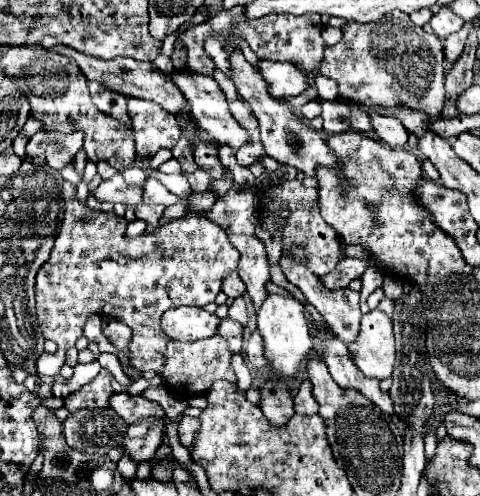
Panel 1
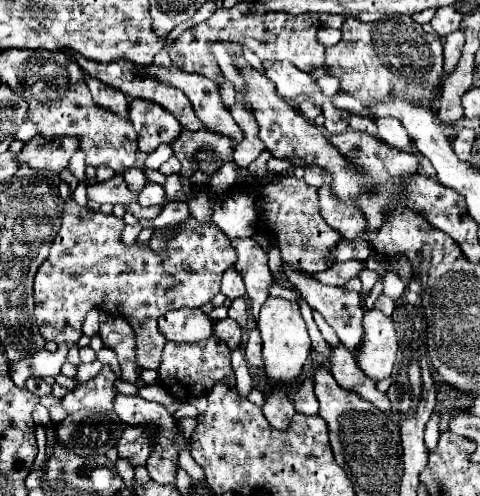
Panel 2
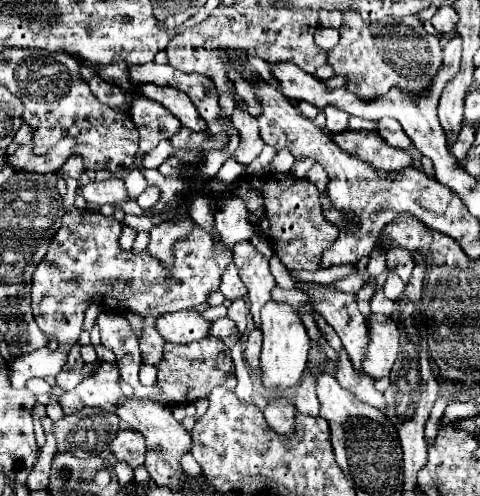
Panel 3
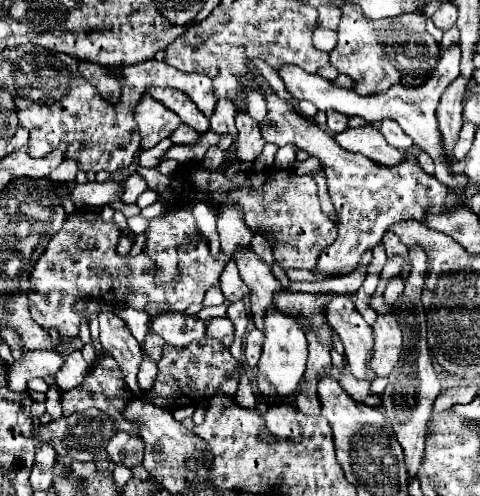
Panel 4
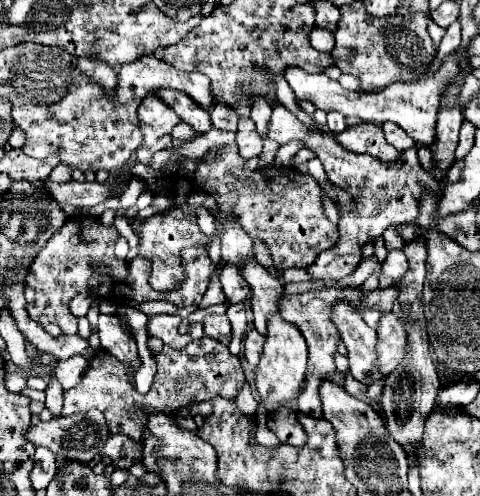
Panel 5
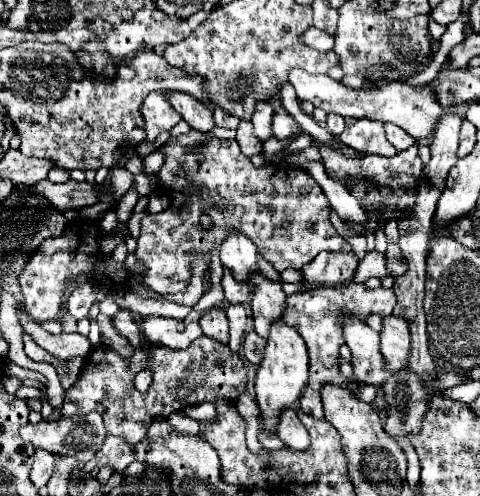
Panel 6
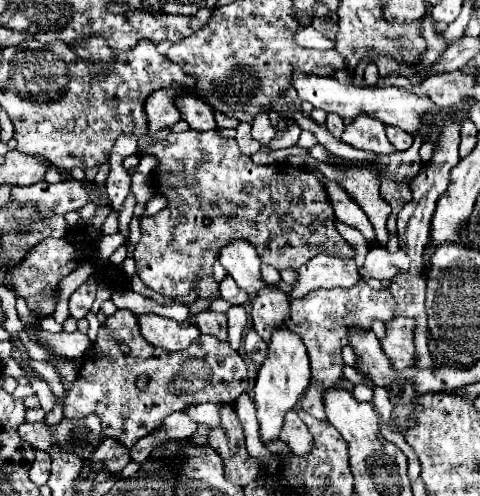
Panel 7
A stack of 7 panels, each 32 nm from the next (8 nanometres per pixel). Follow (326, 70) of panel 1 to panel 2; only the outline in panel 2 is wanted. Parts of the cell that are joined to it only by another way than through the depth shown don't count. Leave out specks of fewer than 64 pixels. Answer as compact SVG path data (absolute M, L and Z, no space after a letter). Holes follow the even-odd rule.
M394 16L364 28L364 22L346 18L342 40L326 48L328 74L340 80L340 90L360 100L364 106L386 102L388 98L404 98L412 104L432 106L438 110L438 98L442 96L442 40L436 34L428 34L420 24L412 24L410 16Z

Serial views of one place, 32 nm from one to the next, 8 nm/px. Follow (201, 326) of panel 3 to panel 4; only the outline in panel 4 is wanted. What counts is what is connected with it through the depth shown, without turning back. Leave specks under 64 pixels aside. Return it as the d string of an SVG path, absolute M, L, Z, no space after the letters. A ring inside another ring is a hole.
M166 312L152 318L152 330L170 346L184 346L206 336L206 322L180 312Z

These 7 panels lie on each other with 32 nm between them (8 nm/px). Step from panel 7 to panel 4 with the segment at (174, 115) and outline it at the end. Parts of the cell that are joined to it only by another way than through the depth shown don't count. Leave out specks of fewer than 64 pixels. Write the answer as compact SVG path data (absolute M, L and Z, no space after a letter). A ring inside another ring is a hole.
M150 96L140 98L134 108L134 120L142 138L142 150L154 148L160 140L168 138L180 126L180 120L176 120L176 116L172 116L172 112L164 108L164 104L156 104L156 100L152 100Z

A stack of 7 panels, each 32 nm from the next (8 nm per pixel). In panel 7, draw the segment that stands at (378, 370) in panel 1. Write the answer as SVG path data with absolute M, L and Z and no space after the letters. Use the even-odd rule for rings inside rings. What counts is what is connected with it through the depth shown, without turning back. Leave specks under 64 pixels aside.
M390 318L382 338L382 350L392 362L392 368L404 370L414 364L414 326L412 318Z

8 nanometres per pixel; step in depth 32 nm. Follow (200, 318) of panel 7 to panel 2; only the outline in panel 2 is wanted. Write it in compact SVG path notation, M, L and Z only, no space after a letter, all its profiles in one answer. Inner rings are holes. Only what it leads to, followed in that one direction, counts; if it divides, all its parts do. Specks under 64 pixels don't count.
M226 318L226 320L218 320L216 322L216 336L220 336L228 348L238 348L242 344L242 328L238 322L234 322L232 318Z

